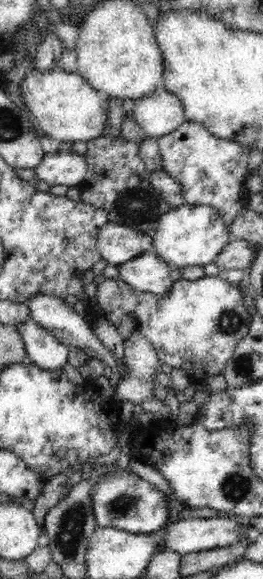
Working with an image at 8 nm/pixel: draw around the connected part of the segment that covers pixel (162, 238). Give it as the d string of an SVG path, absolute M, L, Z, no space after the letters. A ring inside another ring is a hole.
M183 204L172 208L160 215L151 236L156 254L173 269L208 265L216 261L220 251L231 241L228 224L208 205Z

